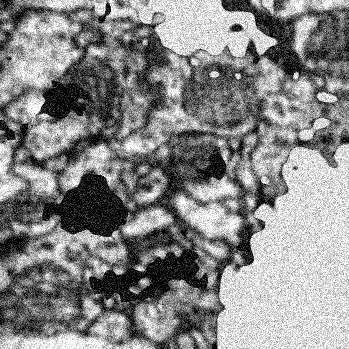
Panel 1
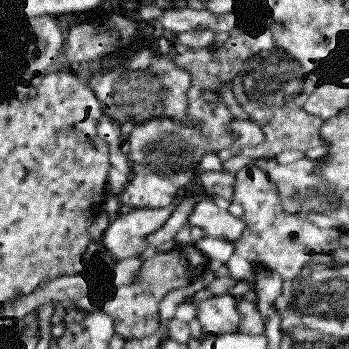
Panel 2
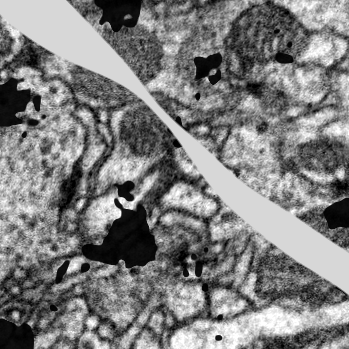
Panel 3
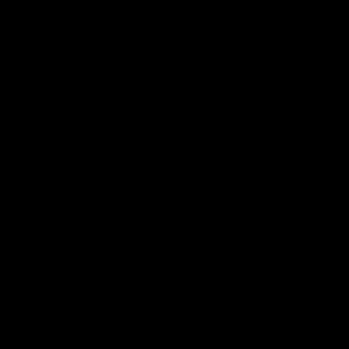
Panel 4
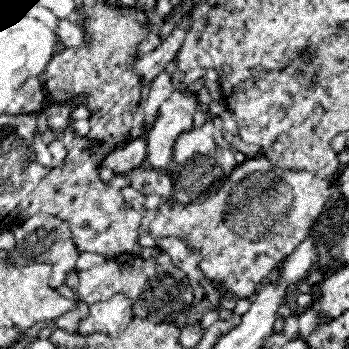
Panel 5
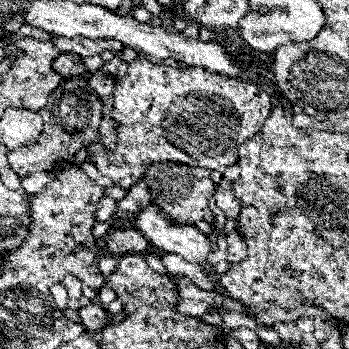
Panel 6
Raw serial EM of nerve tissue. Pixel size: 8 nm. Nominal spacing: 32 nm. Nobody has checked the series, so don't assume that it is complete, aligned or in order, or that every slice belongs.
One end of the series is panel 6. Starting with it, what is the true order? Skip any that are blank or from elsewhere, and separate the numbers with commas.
6, 5, 1, 3, 2

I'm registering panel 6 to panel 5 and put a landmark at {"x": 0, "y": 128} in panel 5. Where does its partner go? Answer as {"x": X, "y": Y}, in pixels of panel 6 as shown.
{"x": 44, "y": 343}

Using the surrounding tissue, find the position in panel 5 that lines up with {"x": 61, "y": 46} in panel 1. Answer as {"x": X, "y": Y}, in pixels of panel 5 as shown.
{"x": 168, "y": 346}

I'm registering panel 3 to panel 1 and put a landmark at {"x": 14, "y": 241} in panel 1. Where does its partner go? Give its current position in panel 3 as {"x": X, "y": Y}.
{"x": 344, "y": 185}

